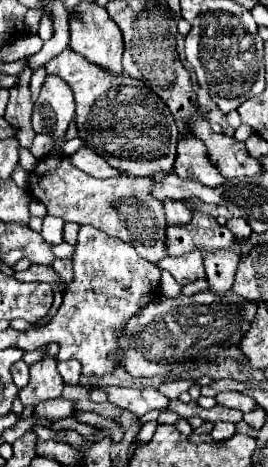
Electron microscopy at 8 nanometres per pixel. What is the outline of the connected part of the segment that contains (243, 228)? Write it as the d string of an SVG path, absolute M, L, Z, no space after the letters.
M231 218L227 222L227 228L233 230L233 234L237 234L239 242L241 242L241 238L247 238L251 234L251 228L249 228L249 224L243 218Z

